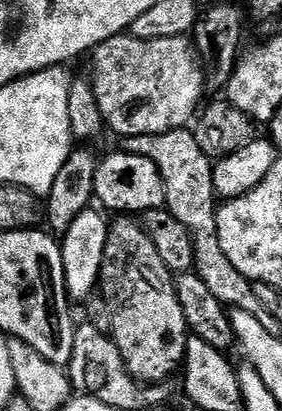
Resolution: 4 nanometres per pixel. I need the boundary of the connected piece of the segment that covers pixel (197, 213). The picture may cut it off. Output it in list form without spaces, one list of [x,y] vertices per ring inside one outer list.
[[[186,128],[160,135],[132,135],[122,140],[121,147],[129,154],[149,158],[160,171],[166,191],[165,207],[177,221],[181,221],[181,225],[185,225],[185,229],[189,229],[195,246],[194,274],[202,275],[205,286],[219,295],[221,287],[215,280],[219,275],[219,267],[215,263],[207,267],[207,259],[225,260],[225,249],[221,249],[221,241],[217,237],[217,196],[213,185],[215,169],[211,156],[203,152],[194,134]]]

